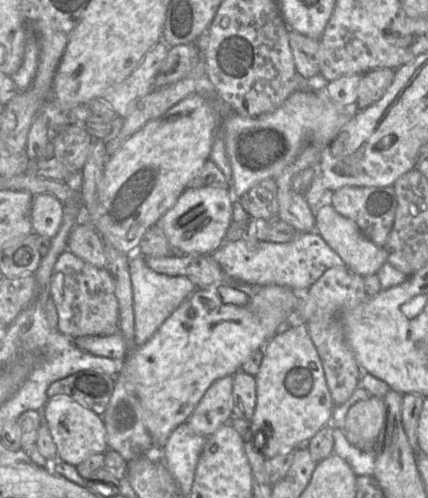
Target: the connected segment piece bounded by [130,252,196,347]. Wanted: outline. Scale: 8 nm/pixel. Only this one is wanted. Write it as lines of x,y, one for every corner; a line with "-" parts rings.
138,252
131,255
130,275
135,316
135,345
139,347
155,334
164,321
196,290
196,286
186,276
168,276
155,272
148,267
145,257

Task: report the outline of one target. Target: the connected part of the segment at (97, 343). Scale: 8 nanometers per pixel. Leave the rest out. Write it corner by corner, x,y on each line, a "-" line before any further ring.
120,333
110,336
83,336
74,339
82,351
95,356
123,361
129,352

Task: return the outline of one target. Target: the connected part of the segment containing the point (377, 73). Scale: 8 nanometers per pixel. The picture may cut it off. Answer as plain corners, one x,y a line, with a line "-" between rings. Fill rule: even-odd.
377,68
362,75
358,86
357,110
364,110
379,101
393,81
395,70

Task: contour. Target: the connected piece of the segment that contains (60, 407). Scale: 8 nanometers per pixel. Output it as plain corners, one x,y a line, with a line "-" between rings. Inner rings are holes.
48,399
43,409
43,422
49,427
56,445
57,461
76,467
91,455
104,454
108,450
106,429
102,417
72,399

